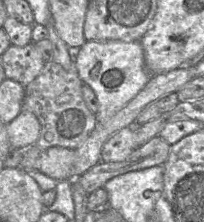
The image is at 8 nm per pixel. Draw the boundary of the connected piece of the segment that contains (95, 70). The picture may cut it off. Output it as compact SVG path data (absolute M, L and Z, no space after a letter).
M85 41L74 62L82 82L88 85L98 100L97 124L104 123L129 103L148 83L151 74L145 65L140 41Z

